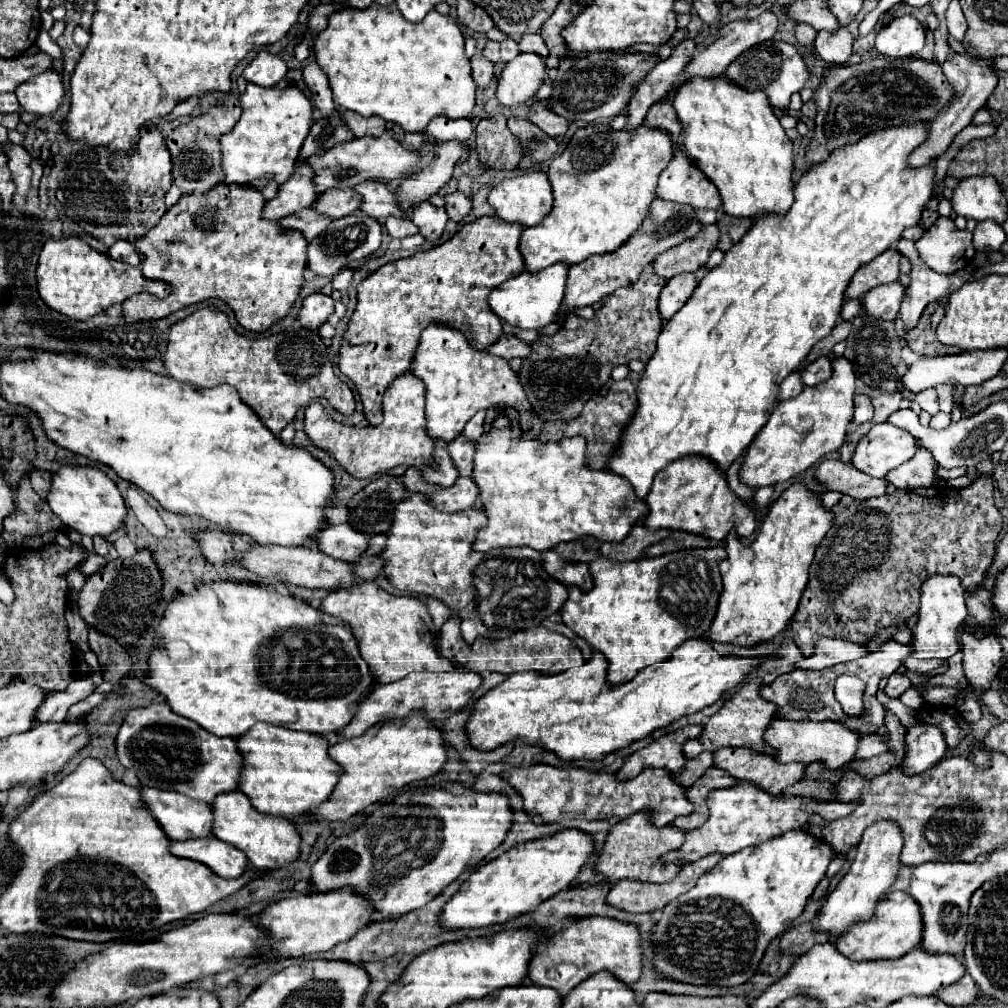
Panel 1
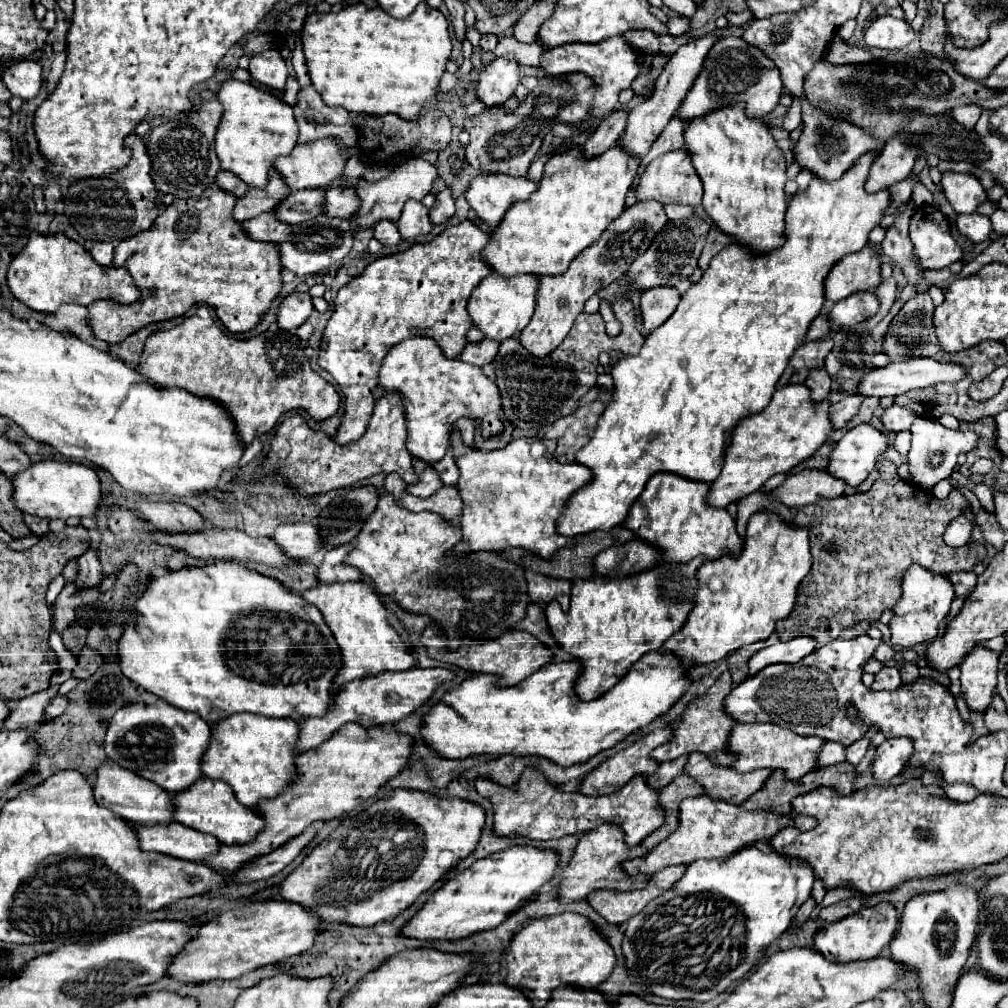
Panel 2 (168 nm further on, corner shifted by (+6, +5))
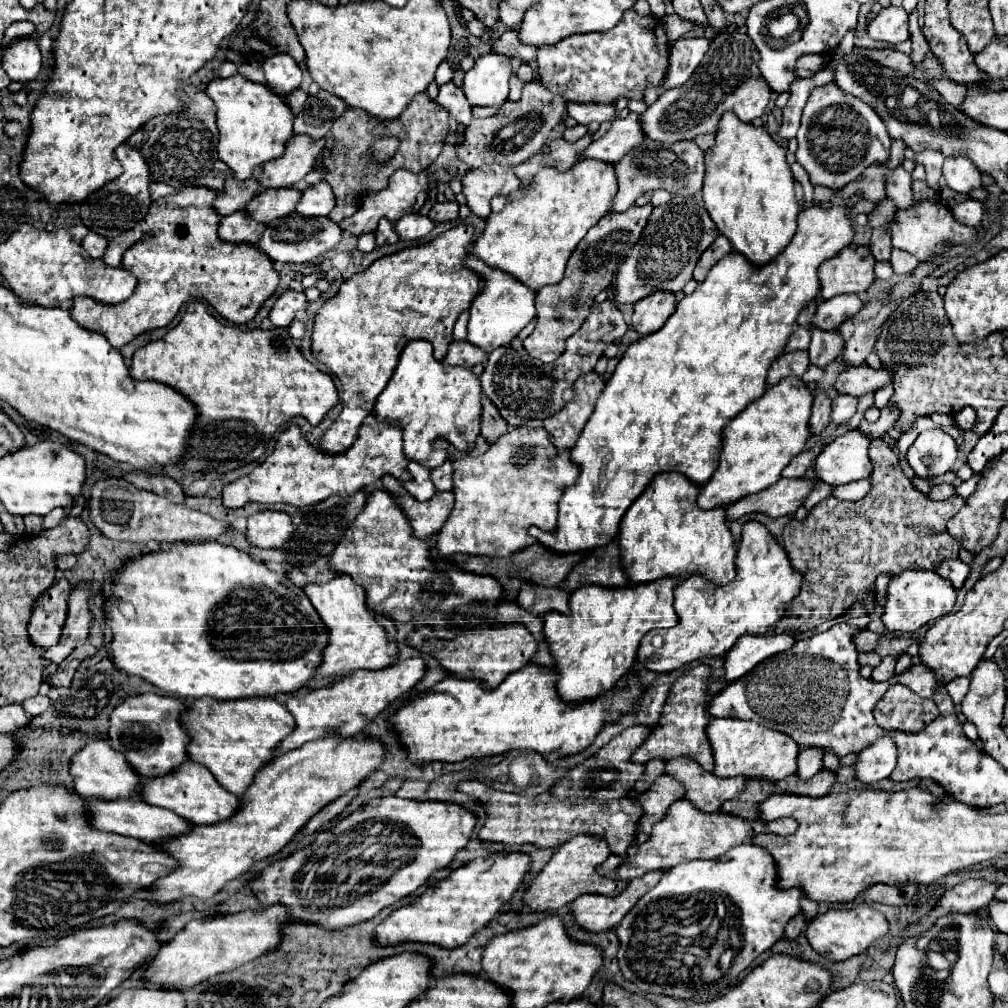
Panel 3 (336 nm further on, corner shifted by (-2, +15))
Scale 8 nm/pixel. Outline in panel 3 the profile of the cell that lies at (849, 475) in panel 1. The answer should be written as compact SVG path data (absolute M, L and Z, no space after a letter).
M779 478L777 484L757 492L749 494L735 504L727 506L729 520L737 520L749 512L765 512L771 518L779 518L785 514L795 514L799 506L805 504L807 496L815 490L819 484L819 478Z

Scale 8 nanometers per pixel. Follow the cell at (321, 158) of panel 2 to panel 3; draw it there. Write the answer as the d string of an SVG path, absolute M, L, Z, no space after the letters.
M305 134L293 136L283 156L273 158L265 164L265 172L261 176L263 188L289 188L295 182L303 180L309 172L315 170L315 164L323 148L325 138L313 140Z

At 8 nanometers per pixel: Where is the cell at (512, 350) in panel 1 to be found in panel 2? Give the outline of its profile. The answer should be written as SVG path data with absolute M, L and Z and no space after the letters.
M483 340L483 342L477 342L477 344L467 344L465 350L459 354L459 360L481 368L481 366L493 362L493 358L497 354L497 348L499 348L499 344L491 342L491 340Z

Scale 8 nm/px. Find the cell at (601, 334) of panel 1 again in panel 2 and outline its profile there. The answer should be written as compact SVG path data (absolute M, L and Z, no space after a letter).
M621 296L619 302L613 302L617 308L617 318L623 326L617 338L607 336L605 322L599 312L595 314L579 314L571 334L545 358L531 356L519 340L509 338L499 344L499 352L495 358L495 382L501 394L501 410L503 416L519 428L541 428L557 418L573 414L577 410L577 400L595 386L597 378L597 356L601 352L621 350L623 354L635 354L641 350L645 338L639 332L637 318L633 314L633 304L627 296Z

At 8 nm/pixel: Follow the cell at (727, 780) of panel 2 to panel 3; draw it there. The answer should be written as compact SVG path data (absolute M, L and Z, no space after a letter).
M689 756L667 760L665 772L683 782L685 798L693 800L693 804L697 804L697 808L705 812L717 812L721 810L725 800L741 796L749 780L745 776L737 778L715 776L713 772L705 772L701 764Z

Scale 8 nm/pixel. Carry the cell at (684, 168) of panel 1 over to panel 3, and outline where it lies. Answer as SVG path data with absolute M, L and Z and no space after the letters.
M681 140L673 144L657 144L645 142L635 148L629 156L623 156L617 164L617 180L619 180L619 190L615 196L613 210L623 212L627 210L633 202L637 202L639 196L655 190L667 190L671 194L683 194L683 196L695 196L703 188L703 174L705 174L705 160L703 160L703 150L693 142L693 140Z

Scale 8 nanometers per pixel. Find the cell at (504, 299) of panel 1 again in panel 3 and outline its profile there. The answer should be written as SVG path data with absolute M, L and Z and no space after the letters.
M471 254L465 260L465 266L483 276L483 288L475 296L471 308L469 308L469 334L467 340L471 344L477 344L479 348L485 348L485 352L493 352L493 348L509 344L533 318L535 318L535 296L537 292L531 290L521 280L507 276L507 272L501 272L497 268L487 266Z

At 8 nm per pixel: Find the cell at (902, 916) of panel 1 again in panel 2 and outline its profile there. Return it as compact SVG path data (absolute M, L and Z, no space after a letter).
M887 902L877 904L875 908L861 908L861 912L851 914L839 922L823 924L819 932L815 932L813 942L815 950L823 954L829 962L855 962L855 960L871 960L877 958L883 948L889 946L897 928L897 914L895 908Z

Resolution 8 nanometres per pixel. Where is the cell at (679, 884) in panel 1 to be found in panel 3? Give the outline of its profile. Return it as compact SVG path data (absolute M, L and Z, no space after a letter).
M647 872L641 878L633 878L629 888L617 896L603 894L583 894L573 900L575 920L589 932L613 930L625 914L637 904L641 896L645 896L653 886L659 884L665 872Z

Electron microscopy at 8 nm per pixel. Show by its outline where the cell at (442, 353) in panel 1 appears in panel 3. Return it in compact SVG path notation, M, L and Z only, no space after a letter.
M411 340L403 348L385 390L377 396L375 416L379 416L379 420L389 418L403 426L403 450L409 460L437 468L447 460L447 452L433 448L435 438L447 438L457 450L473 448L481 432L481 398L481 380L471 368L445 366L433 356L431 342Z

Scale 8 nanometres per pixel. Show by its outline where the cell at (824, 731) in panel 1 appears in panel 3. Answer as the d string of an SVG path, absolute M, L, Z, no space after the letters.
M713 718L707 728L707 736L715 756L715 774L719 776L781 780L797 772L797 758L801 748L793 736L739 718Z

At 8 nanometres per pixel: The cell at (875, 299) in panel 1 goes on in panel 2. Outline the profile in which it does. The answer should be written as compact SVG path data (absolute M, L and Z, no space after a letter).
M857 292L841 302L837 302L827 318L833 324L833 328L845 328L845 326L853 326L859 324L867 318L871 318L875 312L879 310L879 300L871 294L871 292Z

